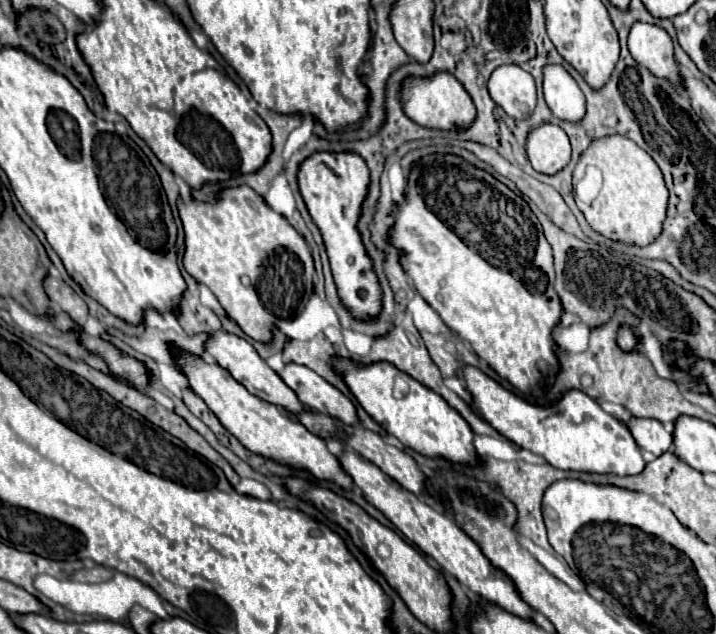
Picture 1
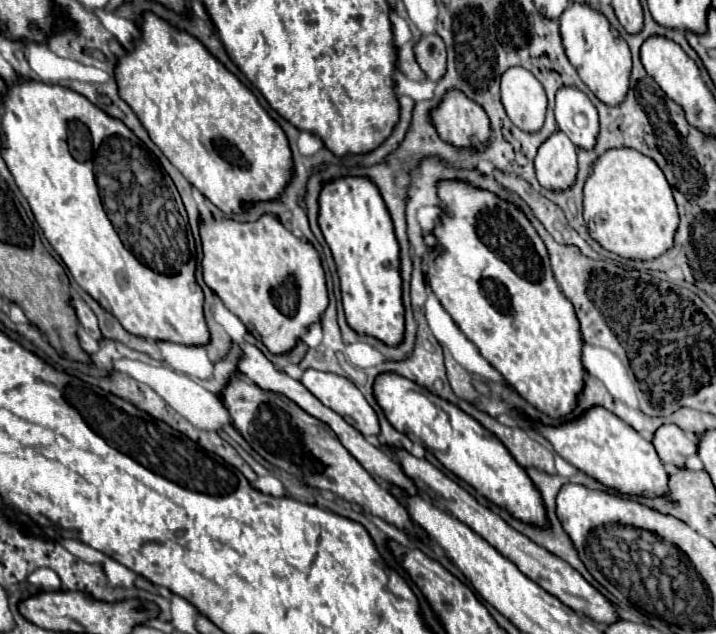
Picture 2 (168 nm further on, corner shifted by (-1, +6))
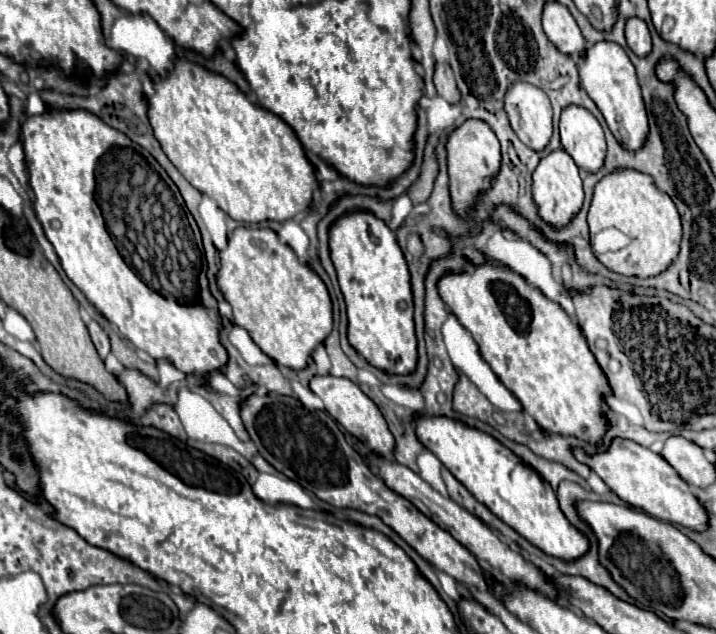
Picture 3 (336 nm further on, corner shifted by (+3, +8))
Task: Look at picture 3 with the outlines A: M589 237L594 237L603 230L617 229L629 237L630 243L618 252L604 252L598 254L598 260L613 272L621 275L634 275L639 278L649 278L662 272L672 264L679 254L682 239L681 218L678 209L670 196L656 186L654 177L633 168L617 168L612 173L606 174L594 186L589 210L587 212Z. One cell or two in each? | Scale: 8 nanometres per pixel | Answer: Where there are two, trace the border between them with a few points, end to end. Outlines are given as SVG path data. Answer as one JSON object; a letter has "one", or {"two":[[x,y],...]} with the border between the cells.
{"A":"one"}

